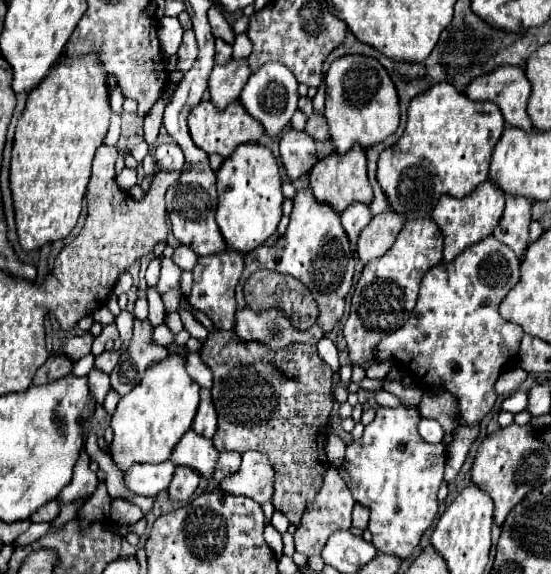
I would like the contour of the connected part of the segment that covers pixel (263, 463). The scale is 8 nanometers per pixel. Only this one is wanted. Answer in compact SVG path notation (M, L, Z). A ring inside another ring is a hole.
M245 452L239 472L231 478L223 478L219 482L219 490L265 504L273 494L273 468L267 456L263 452Z

